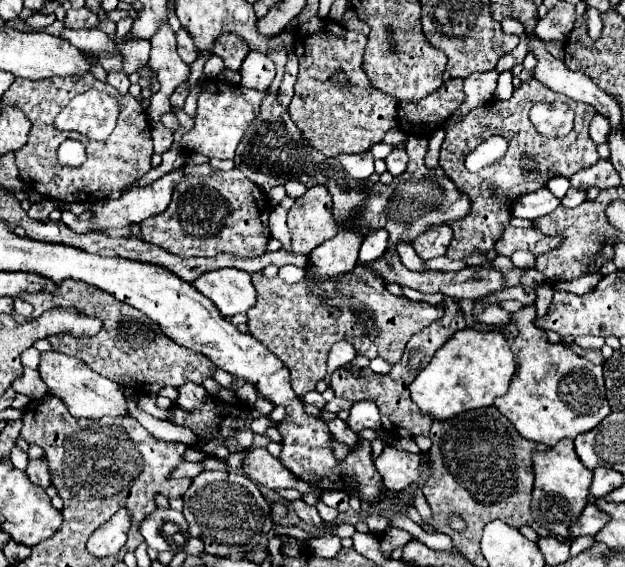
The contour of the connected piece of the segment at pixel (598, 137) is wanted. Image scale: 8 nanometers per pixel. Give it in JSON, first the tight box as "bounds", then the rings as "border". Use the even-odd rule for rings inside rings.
{"bounds":[590,114,608,144],"border":[[[596,114],[590,122],[590,138],[596,142],[596,144],[604,144],[606,142],[606,136],[608,136],[608,120],[604,120],[604,116]]]}

